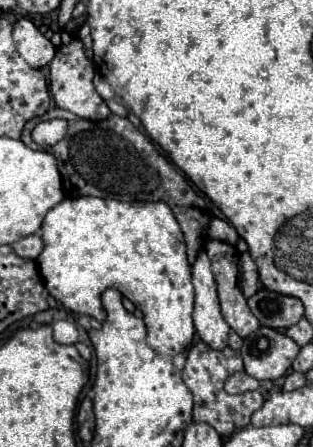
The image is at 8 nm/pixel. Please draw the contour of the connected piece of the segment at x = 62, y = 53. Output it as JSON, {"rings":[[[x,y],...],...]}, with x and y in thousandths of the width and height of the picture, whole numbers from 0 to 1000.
{"rings":[[[233,87],[220,101],[188,101],[176,132],[157,145],[157,199],[163,199],[176,235],[252,257],[259,266],[284,266],[284,271],[342,266],[355,248],[335,235],[335,226],[316,217],[316,208],[304,204],[297,168],[304,168],[297,141],[272,128],[265,96],[252,87]]]}

